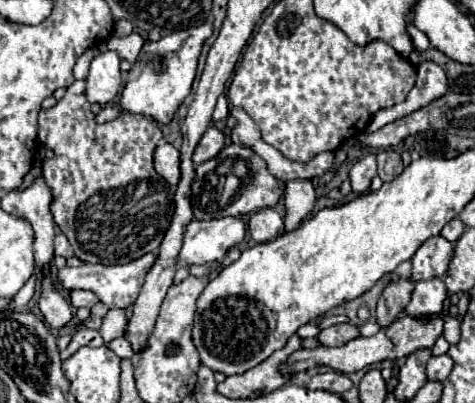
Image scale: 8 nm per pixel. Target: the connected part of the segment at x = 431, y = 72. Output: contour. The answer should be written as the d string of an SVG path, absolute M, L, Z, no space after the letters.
M424 61L418 65L418 81L414 89L408 93L408 97L400 105L394 105L392 109L382 109L380 113L376 113L376 117L370 121L366 131L372 133L384 127L386 123L396 121L398 117L406 117L416 109L430 105L432 101L436 101L436 97L442 97L446 91L448 91L448 79L444 69L432 61Z

